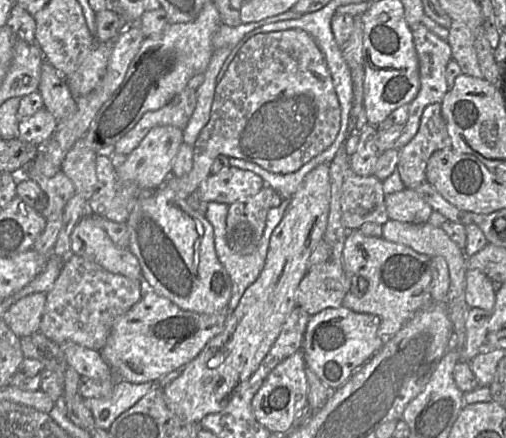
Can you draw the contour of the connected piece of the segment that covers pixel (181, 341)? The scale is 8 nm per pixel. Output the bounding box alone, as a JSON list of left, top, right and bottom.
[99,289,229,383]

